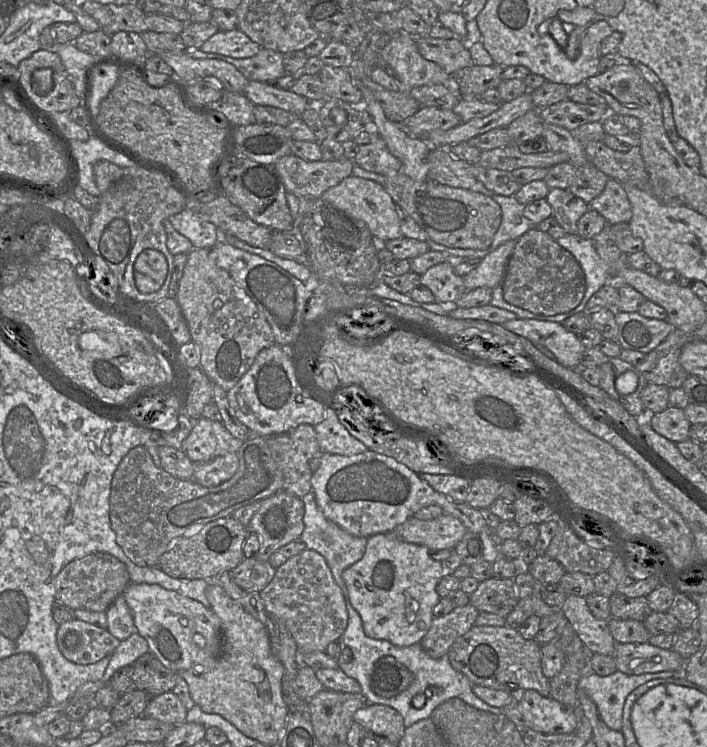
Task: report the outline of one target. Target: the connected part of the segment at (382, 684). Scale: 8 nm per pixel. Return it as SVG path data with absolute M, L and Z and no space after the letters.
M391 656L381 658L371 669L368 679L358 676L361 694L370 703L384 704L383 698L393 698L414 681L414 674Z

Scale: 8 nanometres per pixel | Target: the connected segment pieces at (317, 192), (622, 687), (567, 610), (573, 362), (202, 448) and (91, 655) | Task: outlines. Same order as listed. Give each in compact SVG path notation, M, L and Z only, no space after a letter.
M293 154L274 163L286 191L300 199L319 199L326 190L351 176L354 165L346 158L307 161Z
M619 670L608 676L594 672L583 675L579 690L595 703L598 713L612 730L621 731L624 703L628 695L646 682L661 679L662 672L626 675Z
M568 595L561 610L593 654L612 656L617 643L610 632L608 621L599 620L592 615L586 597Z
M517 318L506 321L502 326L531 341L544 355L555 359L563 367L580 369L580 362L587 349L581 344L578 335L566 330L562 323Z
M202 416L184 440L182 451L192 462L207 462L230 452L233 438L221 421Z
M76 618L58 626L57 645L76 664L94 664L112 655L120 642L107 629Z

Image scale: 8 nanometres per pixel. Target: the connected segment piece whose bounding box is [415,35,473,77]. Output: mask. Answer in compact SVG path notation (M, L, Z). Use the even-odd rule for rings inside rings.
M415 37L420 54L438 64L447 74L473 65L468 44L457 37L452 39Z

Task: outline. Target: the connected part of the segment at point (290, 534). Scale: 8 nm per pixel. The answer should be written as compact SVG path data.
M281 490L262 500L258 511L253 515L248 525L249 531L255 532L260 540L260 548L254 557L260 561L268 561L275 551L298 540L304 530L303 517L303 500L285 491Z

